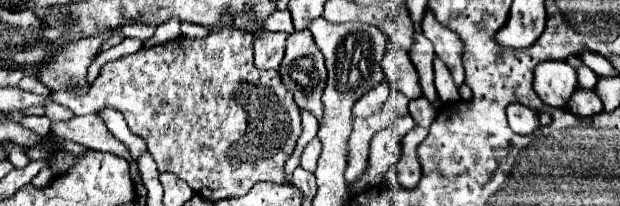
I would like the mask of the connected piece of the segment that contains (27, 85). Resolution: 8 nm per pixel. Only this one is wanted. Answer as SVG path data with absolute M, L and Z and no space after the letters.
M25 75L25 77L19 81L19 87L21 87L23 91L31 91L31 93L35 93L35 95L43 95L43 97L49 97L49 95L51 95L51 91L49 91L35 75Z

